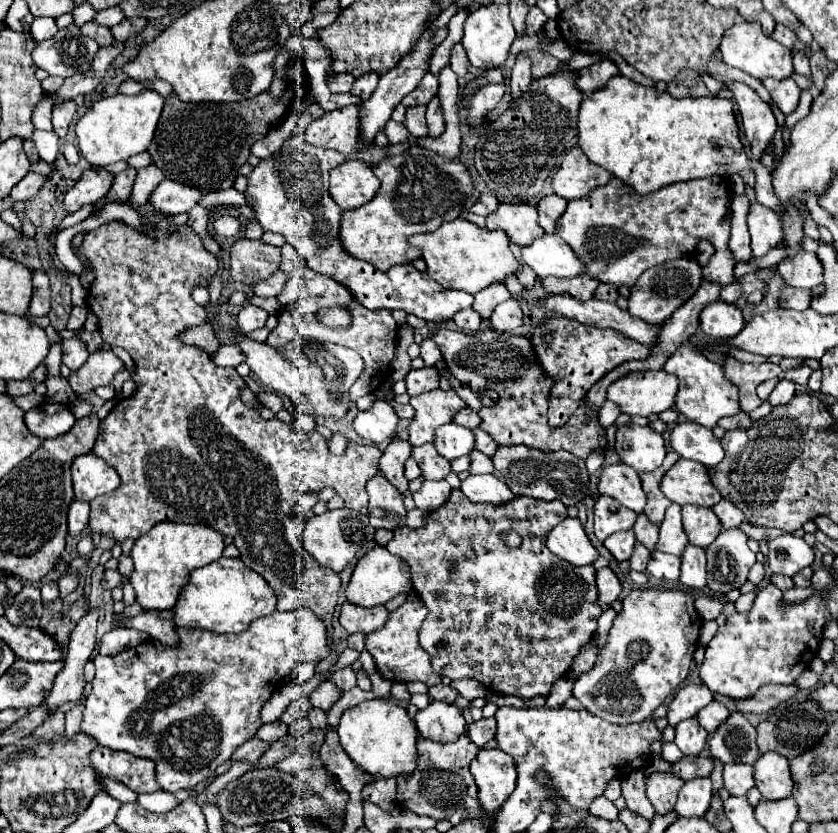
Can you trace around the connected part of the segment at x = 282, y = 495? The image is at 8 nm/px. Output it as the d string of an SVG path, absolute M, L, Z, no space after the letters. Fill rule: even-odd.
M164 214L146 222L158 230L158 236L140 234L122 222L108 222L90 230L78 248L80 256L96 270L96 280L88 292L88 306L98 316L102 338L106 344L122 346L138 368L134 378L138 390L130 398L116 402L114 410L100 424L100 434L92 450L120 474L122 482L114 492L90 502L90 528L98 534L112 534L122 542L124 538L140 538L162 520L206 524L234 538L242 562L274 588L280 612L296 608L334 612L340 576L320 566L304 550L302 516L294 514L294 506L302 494L318 494L324 488L334 488L346 508L366 514L368 496L364 486L376 474L382 452L376 446L348 442L346 452L334 456L318 432L298 436L288 424L276 418L264 420L260 412L242 404L238 392L246 384L236 368L218 368L210 360L210 354L178 342L176 336L182 330L206 322L206 310L192 300L190 292L196 284L208 286L218 268L218 260L204 250L192 228L170 226ZM174 228L180 230L180 236L168 234Z

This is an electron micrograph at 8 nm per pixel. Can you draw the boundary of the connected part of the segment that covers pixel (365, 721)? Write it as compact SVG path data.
M366 700L358 706L346 708L340 716L338 736L344 752L354 760L358 768L378 778L390 778L398 774L410 774L416 768L416 724L408 716L406 708L392 700Z

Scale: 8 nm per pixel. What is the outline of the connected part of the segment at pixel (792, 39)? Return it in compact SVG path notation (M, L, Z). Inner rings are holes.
M778 24L776 26L776 30L772 32L772 38L776 40L776 42L780 42L782 46L786 46L788 50L792 50L794 48L794 44L796 44L796 32L792 32L792 30L788 30L786 26L782 26L782 24Z

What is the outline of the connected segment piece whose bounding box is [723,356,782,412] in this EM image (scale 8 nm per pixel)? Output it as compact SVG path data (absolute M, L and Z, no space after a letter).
M732 356L723 363L724 374L730 378L730 382L740 386L740 408L742 412L752 412L762 404L756 392L757 386L768 378L778 376L782 370L778 364L772 362L760 362L760 364L740 362Z

